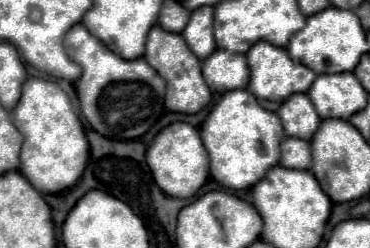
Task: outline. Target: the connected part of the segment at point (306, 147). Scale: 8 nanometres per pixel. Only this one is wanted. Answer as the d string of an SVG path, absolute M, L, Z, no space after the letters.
M285 137L281 143L279 163L291 169L309 169L311 166L310 143L295 139L295 137Z

